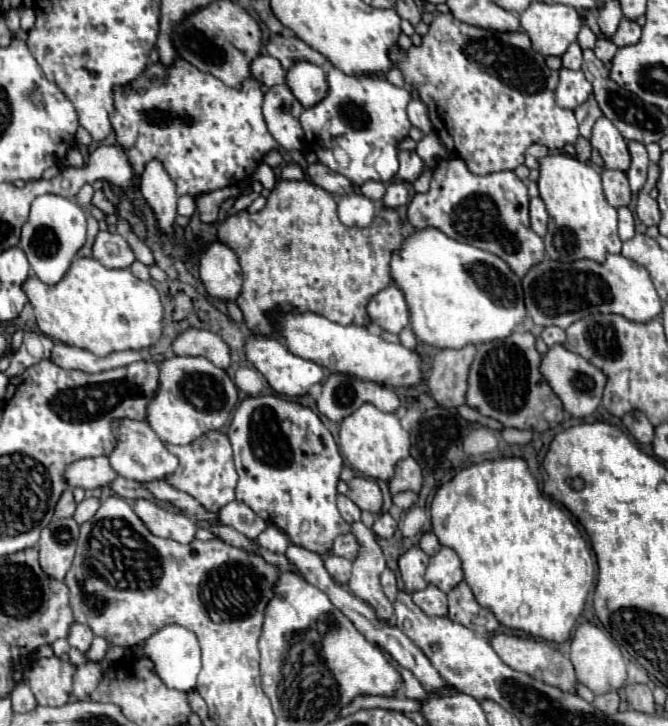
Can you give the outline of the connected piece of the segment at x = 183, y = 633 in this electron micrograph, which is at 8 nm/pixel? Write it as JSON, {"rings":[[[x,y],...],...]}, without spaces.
{"rings":[[[166,625],[160,631],[156,631],[154,635],[150,635],[150,639],[146,639],[142,643],[142,657],[150,659],[154,663],[154,671],[158,673],[158,677],[162,679],[162,683],[170,689],[178,689],[178,691],[192,691],[196,687],[196,675],[200,671],[200,647],[198,647],[198,639],[192,631],[180,627],[180,625]]]}

